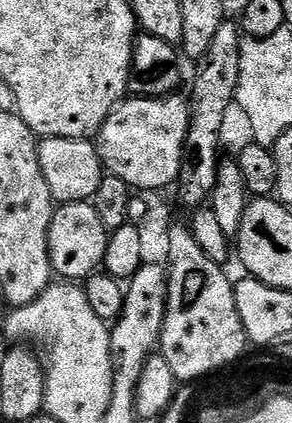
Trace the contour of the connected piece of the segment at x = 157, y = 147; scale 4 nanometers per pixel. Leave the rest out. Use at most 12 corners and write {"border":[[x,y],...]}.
{"border":[[128,96],[97,134],[132,191],[178,182],[186,96]]}

